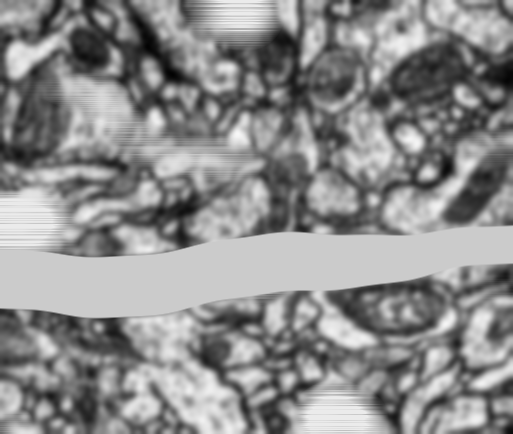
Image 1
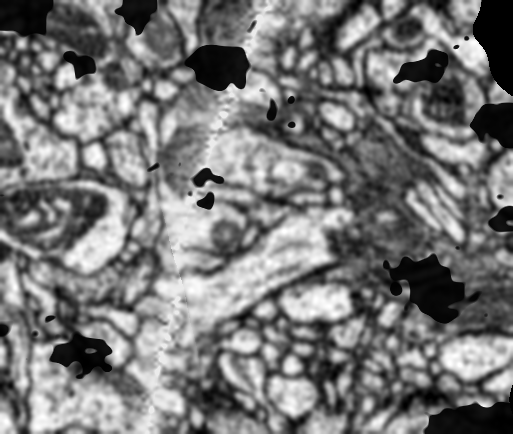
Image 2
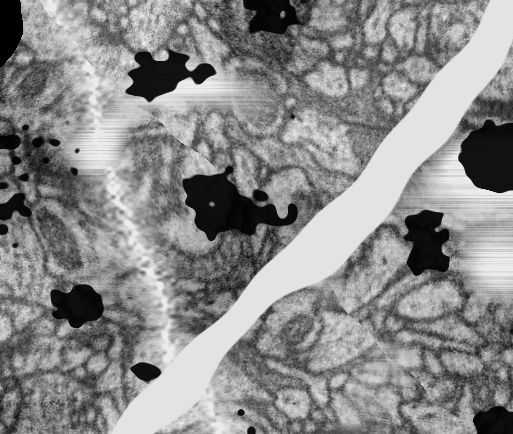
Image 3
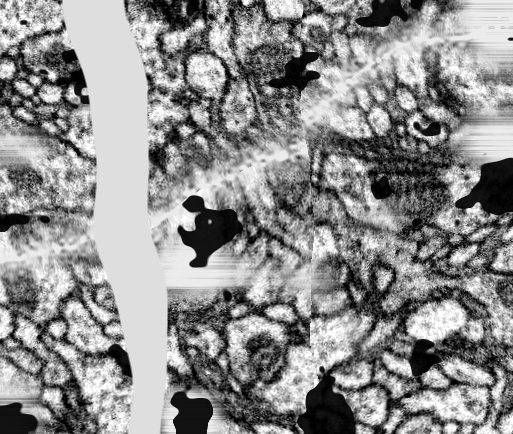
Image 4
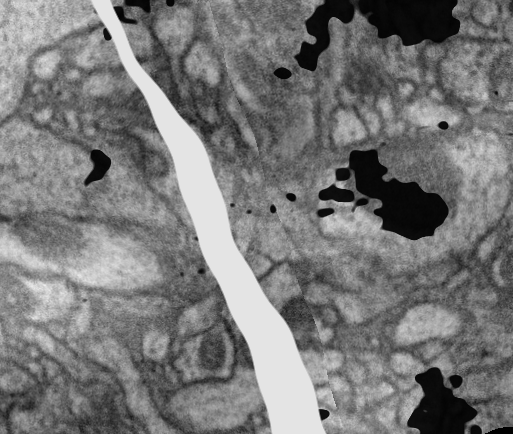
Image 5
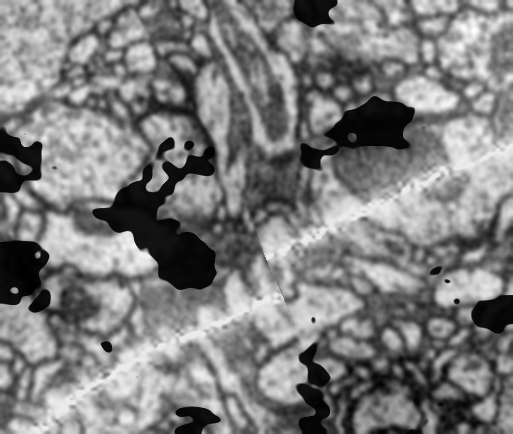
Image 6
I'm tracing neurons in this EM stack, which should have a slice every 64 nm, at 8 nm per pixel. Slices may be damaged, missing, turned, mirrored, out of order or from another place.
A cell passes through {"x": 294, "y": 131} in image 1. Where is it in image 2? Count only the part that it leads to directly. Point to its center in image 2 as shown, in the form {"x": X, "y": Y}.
{"x": 191, "y": 141}

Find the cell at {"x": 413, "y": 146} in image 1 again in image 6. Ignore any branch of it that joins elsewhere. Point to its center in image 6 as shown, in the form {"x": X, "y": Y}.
{"x": 151, "y": 9}

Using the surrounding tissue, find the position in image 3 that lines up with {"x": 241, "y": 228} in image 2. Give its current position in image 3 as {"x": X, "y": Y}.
{"x": 313, "y": 197}

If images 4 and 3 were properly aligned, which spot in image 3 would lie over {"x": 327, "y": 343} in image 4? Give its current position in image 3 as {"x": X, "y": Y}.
{"x": 353, "y": 339}

